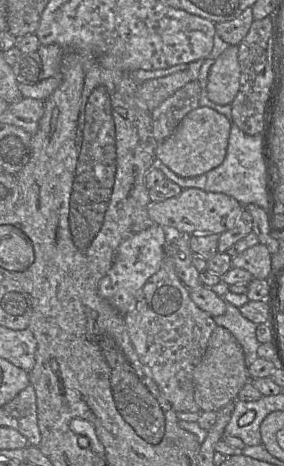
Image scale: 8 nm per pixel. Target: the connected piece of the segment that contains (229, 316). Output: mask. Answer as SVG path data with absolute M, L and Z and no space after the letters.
M225 301L226 311L220 316L212 317L217 326L226 328L236 338L242 347L245 363L248 367L258 357L260 345L256 338L257 325L245 318L237 307Z

